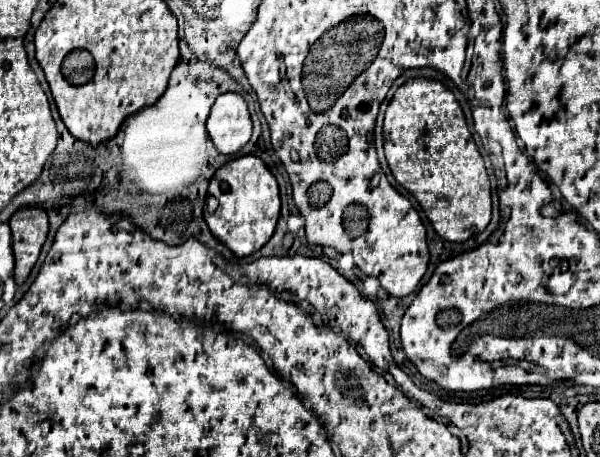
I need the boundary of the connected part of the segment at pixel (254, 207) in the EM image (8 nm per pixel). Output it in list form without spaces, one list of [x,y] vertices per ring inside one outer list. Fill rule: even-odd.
[[[246,154],[218,168],[208,186],[208,198],[216,198],[218,208],[214,212],[206,208],[204,218],[212,234],[236,256],[248,256],[260,250],[274,234],[280,218],[280,190],[276,178],[258,156]]]

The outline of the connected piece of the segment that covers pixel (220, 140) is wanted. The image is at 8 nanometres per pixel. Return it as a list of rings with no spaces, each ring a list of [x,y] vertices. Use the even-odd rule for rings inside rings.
[[[224,92],[212,104],[206,130],[222,154],[236,154],[252,136],[252,120],[244,98],[236,92]]]

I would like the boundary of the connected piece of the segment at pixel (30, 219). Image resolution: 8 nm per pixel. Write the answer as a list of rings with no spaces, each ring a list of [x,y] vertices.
[[[22,206],[10,218],[12,250],[14,250],[14,280],[22,284],[38,260],[48,234],[48,216],[42,206]]]

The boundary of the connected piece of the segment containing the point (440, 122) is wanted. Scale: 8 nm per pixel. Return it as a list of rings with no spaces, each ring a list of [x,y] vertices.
[[[414,78],[394,92],[384,118],[384,154],[396,182],[420,202],[438,236],[464,242],[488,226],[492,200],[484,160],[460,104],[442,82]]]

